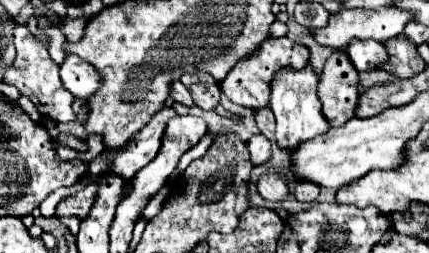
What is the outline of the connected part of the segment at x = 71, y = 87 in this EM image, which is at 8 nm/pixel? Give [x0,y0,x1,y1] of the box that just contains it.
[61,55,103,101]

